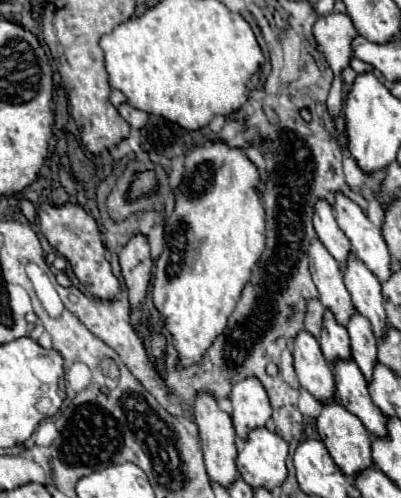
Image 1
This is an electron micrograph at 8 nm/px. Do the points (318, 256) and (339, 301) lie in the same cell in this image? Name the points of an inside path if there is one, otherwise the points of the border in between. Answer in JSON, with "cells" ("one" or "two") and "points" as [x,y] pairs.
{"cells":"one","points":[[329,291],[341,296]]}

